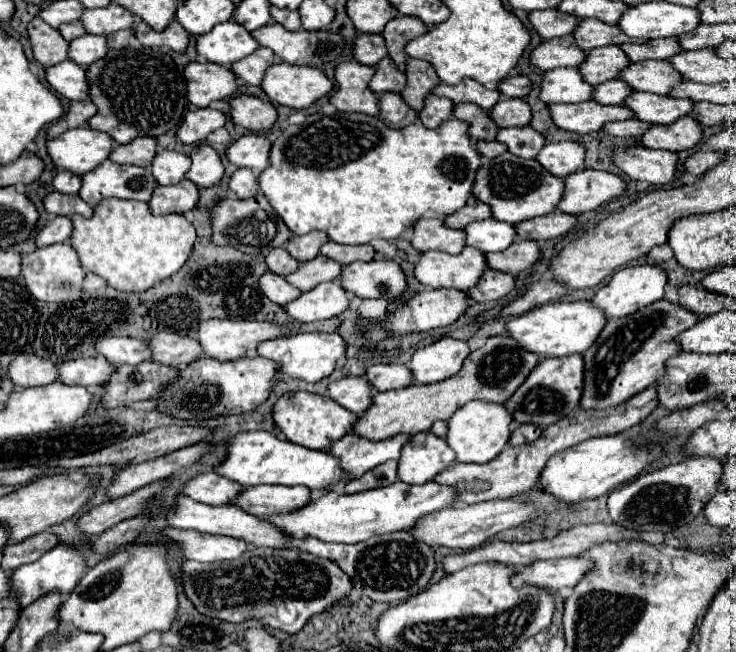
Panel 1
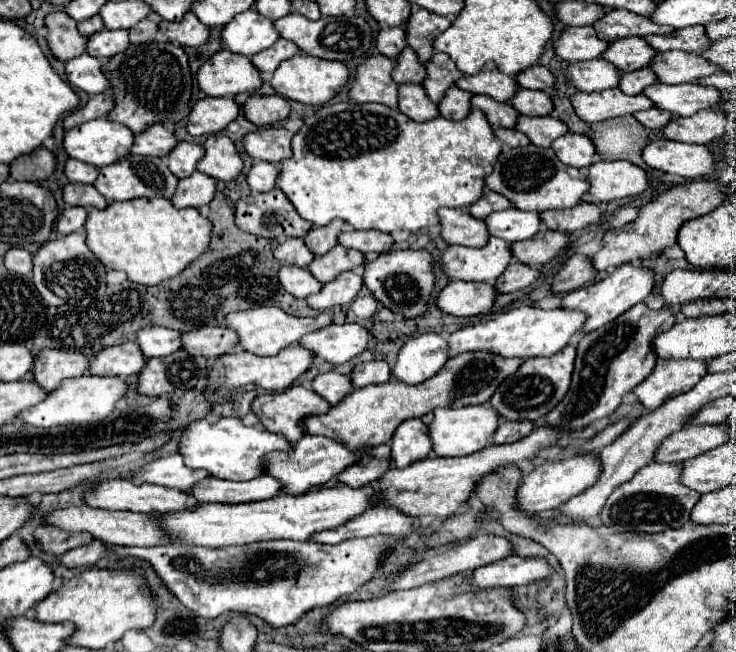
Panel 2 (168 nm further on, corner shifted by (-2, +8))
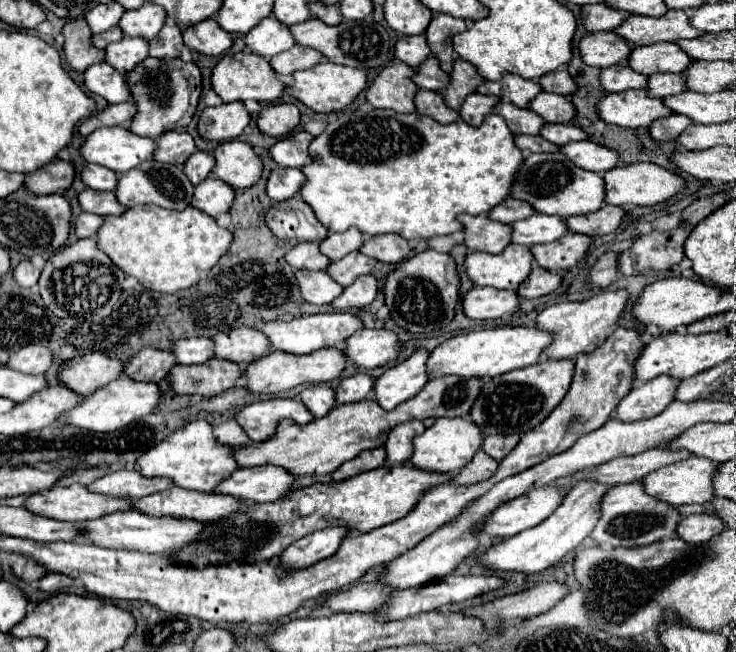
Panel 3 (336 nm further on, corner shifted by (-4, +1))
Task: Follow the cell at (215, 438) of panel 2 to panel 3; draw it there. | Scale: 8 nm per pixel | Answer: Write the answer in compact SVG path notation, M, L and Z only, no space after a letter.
M202 420L190 422L158 446L144 452L136 460L136 466L144 478L170 478L174 486L198 492L210 492L216 484L220 484L220 480L224 480L224 476L228 476L228 472L238 468L236 460L232 460L232 448L216 442L212 436L212 426Z

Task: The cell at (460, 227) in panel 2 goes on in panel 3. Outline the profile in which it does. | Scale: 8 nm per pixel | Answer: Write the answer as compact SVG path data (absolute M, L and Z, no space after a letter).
M460 214L458 220L464 224L464 244L470 250L500 254L512 242L512 226L490 220L488 216Z

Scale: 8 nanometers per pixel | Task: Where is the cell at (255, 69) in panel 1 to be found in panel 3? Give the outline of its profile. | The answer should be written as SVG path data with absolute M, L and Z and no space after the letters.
M296 44L294 48L286 50L286 52L280 52L278 56L272 56L270 58L270 64L274 68L276 74L292 74L296 70L306 70L306 68L312 68L316 66L318 62L322 62L322 54L314 48L308 48L308 46L300 46Z

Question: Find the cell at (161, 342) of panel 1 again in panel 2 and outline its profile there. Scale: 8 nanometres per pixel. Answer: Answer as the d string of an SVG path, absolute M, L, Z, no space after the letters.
M206 325L196 331L182 333L182 349L192 357L200 355L206 359L212 359L212 357L216 359L220 355L234 351L236 345L238 345L238 339L234 337L234 333L230 333L230 329L224 329L224 327Z

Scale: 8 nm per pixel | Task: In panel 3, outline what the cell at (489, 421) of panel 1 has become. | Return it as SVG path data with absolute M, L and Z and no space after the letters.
M438 418L432 428L426 428L424 434L414 438L414 452L406 464L412 468L420 468L424 472L436 474L452 474L456 468L462 468L472 460L472 456L480 450L484 436L480 436L480 428L466 418Z

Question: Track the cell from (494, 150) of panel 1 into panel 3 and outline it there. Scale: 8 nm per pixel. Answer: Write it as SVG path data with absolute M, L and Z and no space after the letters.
M516 136L514 140L516 140L516 146L520 150L524 150L524 152L528 150L530 154L534 154L534 152L558 152L560 150L560 146L544 140L542 136Z

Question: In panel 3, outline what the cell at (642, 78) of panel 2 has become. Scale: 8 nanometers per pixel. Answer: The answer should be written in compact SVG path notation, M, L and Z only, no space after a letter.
M672 72L652 74L648 78L648 86L646 88L648 88L650 96L656 96L656 98L682 94L682 92L688 90L686 84L684 84L684 74L672 74Z

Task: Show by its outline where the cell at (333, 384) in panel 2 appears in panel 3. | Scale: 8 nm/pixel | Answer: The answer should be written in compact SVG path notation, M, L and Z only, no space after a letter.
M316 384L316 386L310 386L310 388L302 390L300 400L304 402L304 406L316 418L322 418L334 406L334 390L330 386L326 386L326 384Z

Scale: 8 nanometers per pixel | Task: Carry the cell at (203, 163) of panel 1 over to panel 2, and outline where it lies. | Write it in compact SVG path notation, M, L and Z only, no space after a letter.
M210 135L204 143L204 151L206 155L196 165L198 171L218 181L230 181L242 171L242 159L226 135Z

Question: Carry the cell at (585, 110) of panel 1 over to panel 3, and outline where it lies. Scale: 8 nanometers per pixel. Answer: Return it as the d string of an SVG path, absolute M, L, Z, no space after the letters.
M646 88L608 94L600 100L598 112L602 120L608 120L608 124L624 128L648 128L654 120L672 114L672 110L664 106L664 100L650 98Z

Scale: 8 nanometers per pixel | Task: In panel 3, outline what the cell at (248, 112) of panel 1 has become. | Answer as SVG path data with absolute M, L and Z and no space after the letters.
M270 104L260 112L258 128L274 138L288 136L300 122L300 110L294 104Z

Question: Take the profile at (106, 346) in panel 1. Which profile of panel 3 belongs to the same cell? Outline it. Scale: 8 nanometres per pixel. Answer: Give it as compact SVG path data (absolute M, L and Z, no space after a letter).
M210 338L176 340L172 352L176 352L178 364L206 364L208 360L216 358L214 342Z

